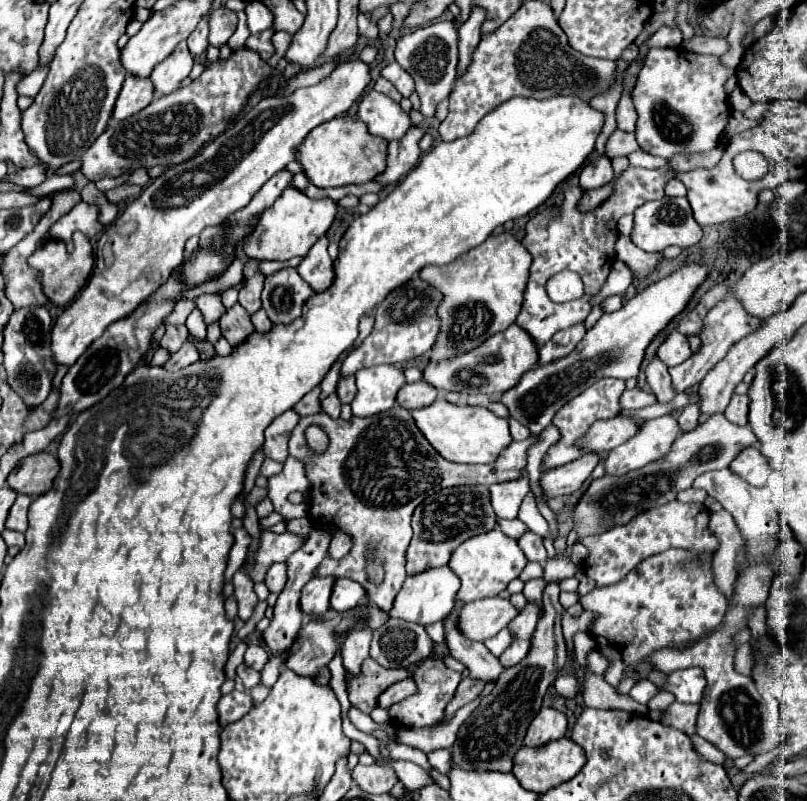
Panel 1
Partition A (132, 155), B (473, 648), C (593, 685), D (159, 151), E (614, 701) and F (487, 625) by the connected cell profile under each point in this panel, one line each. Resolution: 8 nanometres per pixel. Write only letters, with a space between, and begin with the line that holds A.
A D
B
C E
F

